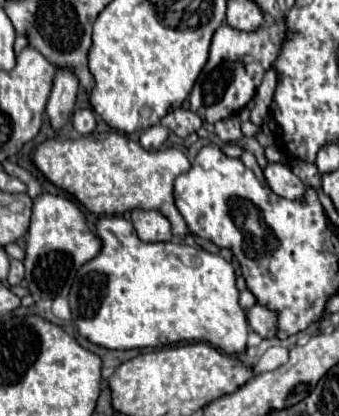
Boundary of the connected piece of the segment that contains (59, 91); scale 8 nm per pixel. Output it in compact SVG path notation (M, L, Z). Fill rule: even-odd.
M59 67L55 81L53 81L51 97L47 101L47 115L55 129L61 129L67 123L67 119L75 107L77 91L79 91L77 75L67 67Z

